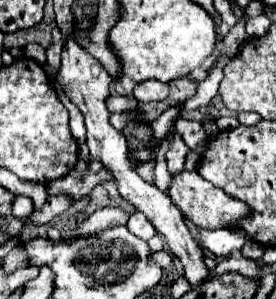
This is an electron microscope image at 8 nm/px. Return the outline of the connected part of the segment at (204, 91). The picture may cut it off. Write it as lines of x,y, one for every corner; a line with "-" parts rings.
225,58
220,61
210,74
198,83
195,96
183,104
179,112
179,117
183,113
207,105
218,94
219,85
223,78
223,69
230,60
229,58

